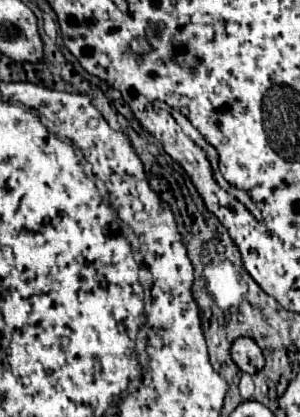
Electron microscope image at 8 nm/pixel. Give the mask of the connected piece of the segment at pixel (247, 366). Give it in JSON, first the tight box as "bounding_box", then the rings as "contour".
{"bounding_box":[230,337,264,373],"contour":[[[240,337],[234,341],[232,351],[230,351],[234,363],[242,373],[258,373],[264,367],[264,357],[260,347],[256,345],[254,339],[250,337]]]}

